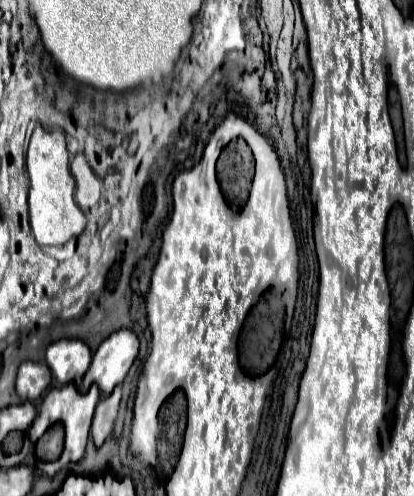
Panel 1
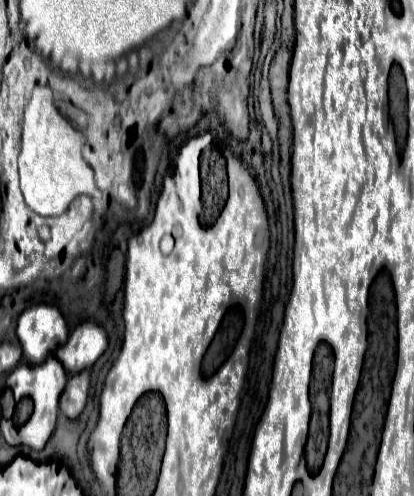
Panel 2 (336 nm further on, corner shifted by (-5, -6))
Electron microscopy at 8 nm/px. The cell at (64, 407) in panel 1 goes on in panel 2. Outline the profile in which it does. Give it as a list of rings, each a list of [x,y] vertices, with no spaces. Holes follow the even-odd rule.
[[[48,355],[40,365],[26,365],[26,363],[20,363],[8,377],[6,377],[6,383],[8,387],[12,389],[14,393],[14,399],[20,401],[22,397],[30,397],[34,401],[34,411],[32,415],[28,417],[26,423],[22,423],[20,427],[14,429],[14,433],[8,437],[8,443],[10,445],[28,445],[30,449],[36,449],[40,451],[54,427],[56,427],[56,415],[58,415],[58,401],[60,401],[60,395],[66,387],[66,371],[62,367],[62,363],[56,359],[56,355]]]

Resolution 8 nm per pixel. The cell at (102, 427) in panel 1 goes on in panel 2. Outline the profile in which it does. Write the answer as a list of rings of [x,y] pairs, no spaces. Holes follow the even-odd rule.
[[[80,371],[76,375],[68,375],[66,387],[62,391],[60,397],[60,411],[70,417],[76,419],[88,399],[88,385],[90,385],[90,373],[88,371]]]

